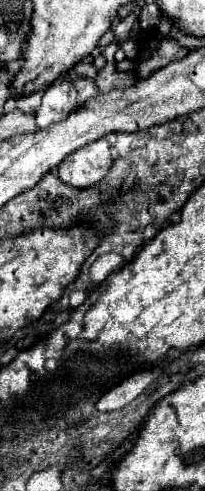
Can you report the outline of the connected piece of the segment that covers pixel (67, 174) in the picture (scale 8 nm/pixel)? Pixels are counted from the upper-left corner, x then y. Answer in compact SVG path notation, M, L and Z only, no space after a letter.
M105 138L69 154L57 168L59 178L73 188L91 188L105 178L113 164L111 146Z

